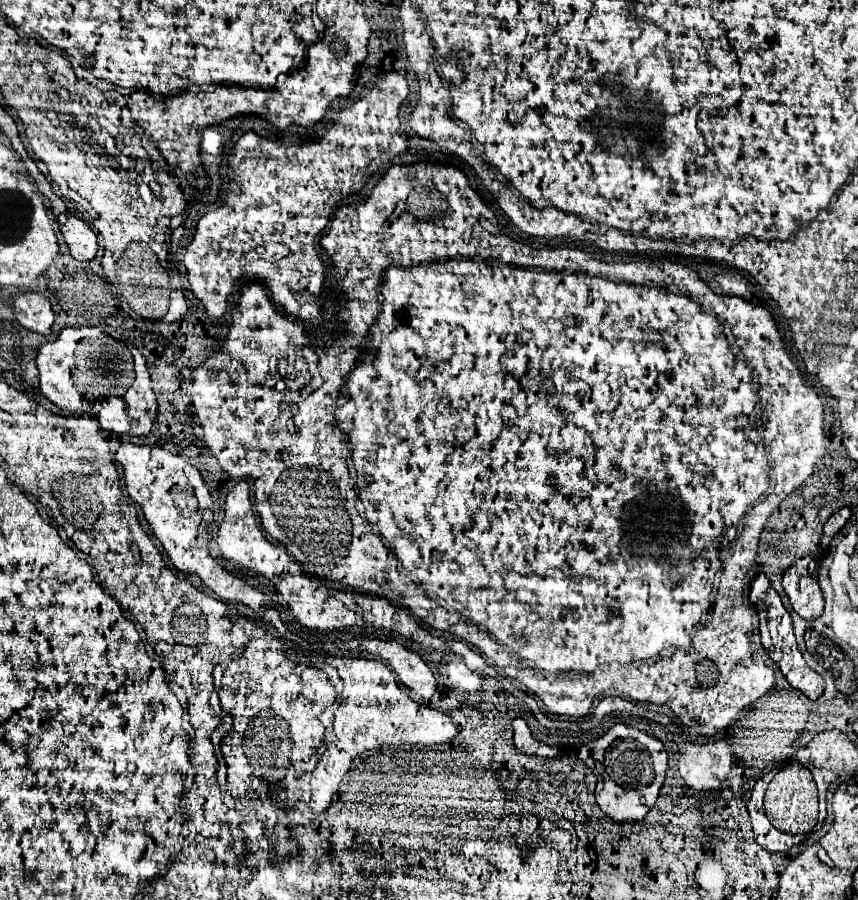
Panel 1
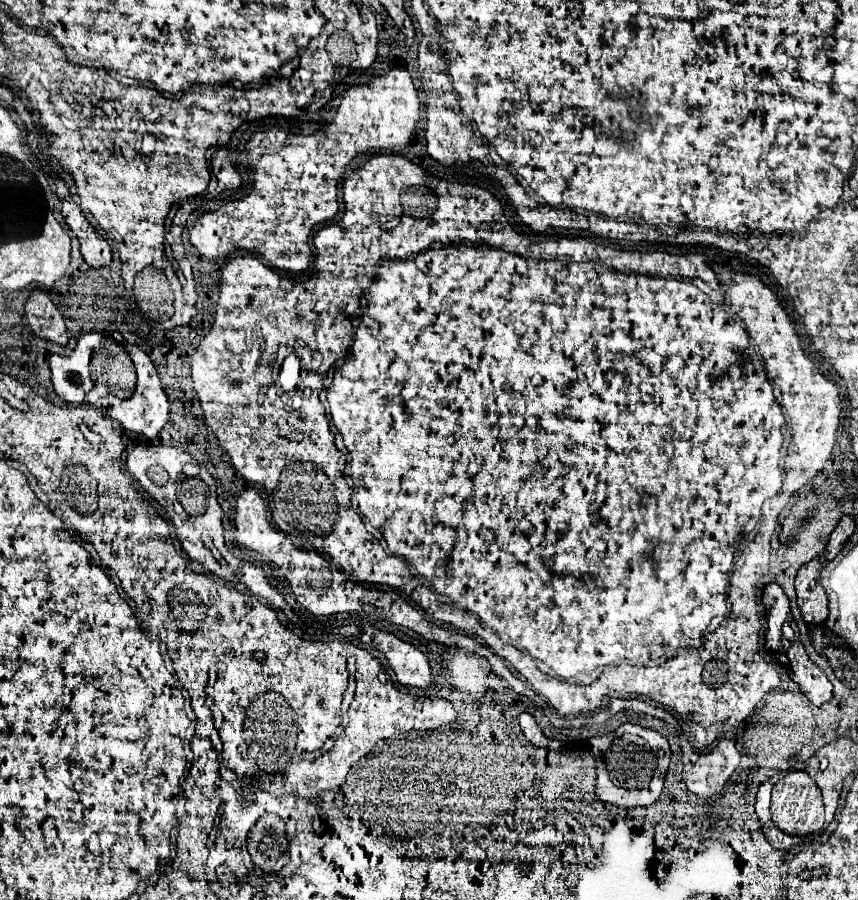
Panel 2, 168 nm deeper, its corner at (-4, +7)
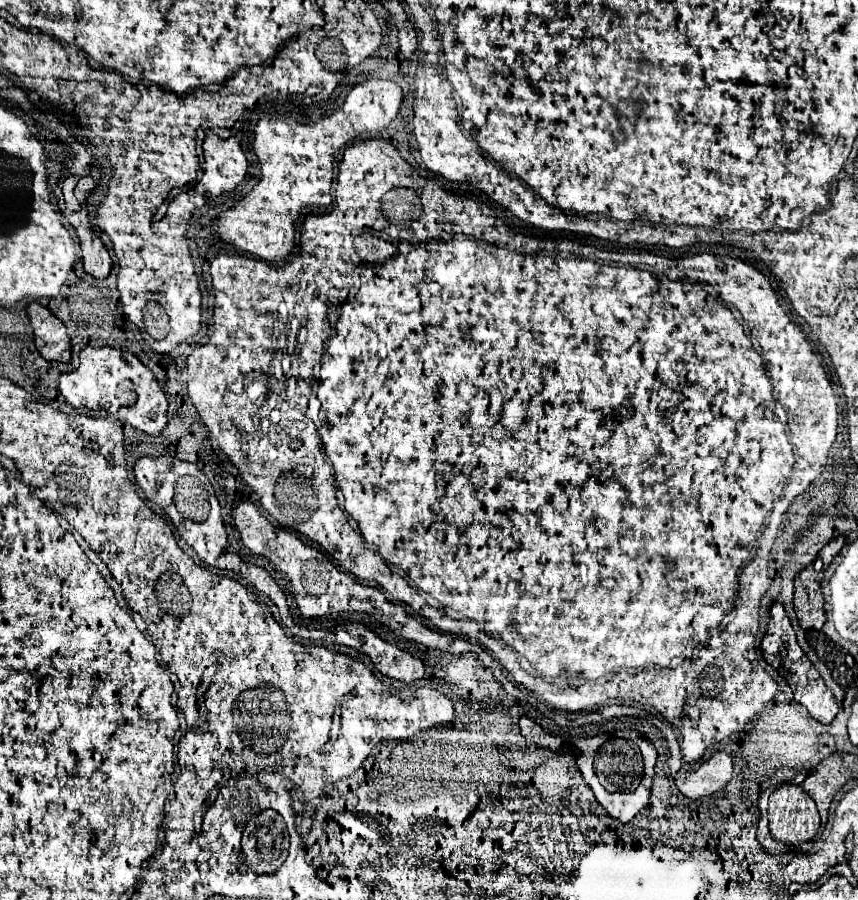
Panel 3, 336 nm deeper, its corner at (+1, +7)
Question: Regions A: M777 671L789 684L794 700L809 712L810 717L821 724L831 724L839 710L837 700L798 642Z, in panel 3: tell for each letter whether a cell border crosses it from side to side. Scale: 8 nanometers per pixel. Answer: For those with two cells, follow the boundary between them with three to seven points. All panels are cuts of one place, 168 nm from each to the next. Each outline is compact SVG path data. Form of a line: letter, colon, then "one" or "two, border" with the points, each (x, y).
A: one

